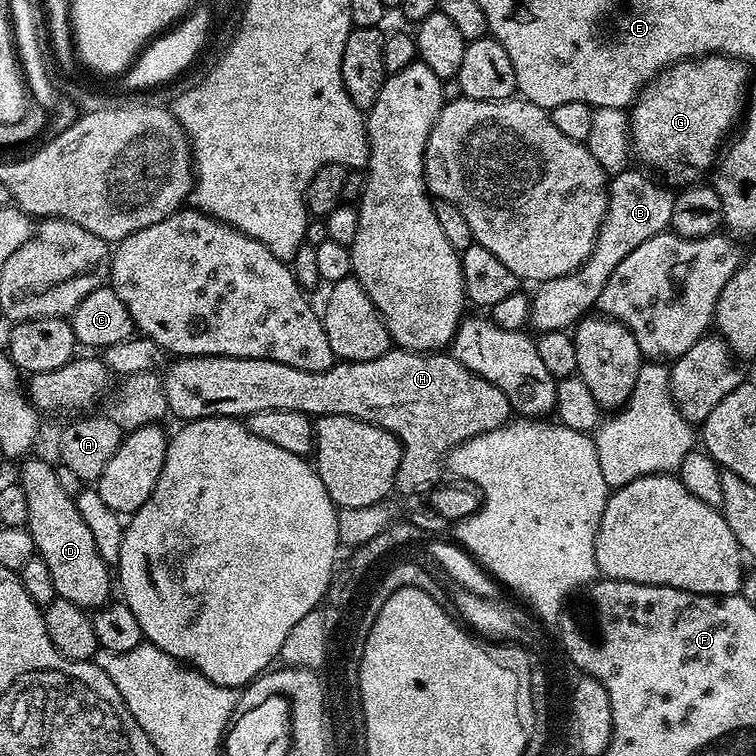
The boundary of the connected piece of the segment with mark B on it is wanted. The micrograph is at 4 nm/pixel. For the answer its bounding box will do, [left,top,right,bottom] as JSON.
[528,166,676,333]

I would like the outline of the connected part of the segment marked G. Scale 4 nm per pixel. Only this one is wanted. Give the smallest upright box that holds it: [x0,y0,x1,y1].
[628,54,749,186]

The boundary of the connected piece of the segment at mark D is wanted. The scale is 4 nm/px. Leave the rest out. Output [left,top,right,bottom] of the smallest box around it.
[18,458,114,610]

